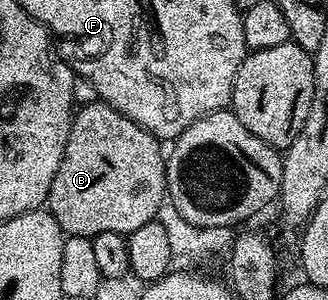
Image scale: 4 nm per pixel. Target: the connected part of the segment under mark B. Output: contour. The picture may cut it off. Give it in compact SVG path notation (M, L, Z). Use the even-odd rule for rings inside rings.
M84 103L74 112L71 120L71 128L69 129L69 137L65 141L65 153L61 157L61 165L57 165L57 177L53 177L53 185L47 194L46 206L49 208L51 215L57 221L57 225L63 230L64 236L80 235L86 239L91 239L97 233L121 233L128 236L131 232L141 229L141 225L152 222L156 218L155 215L159 211L159 206L165 203L168 198L167 194L167 161L165 151L161 148L160 140L154 135L150 135L141 125L137 125L133 121L129 121L129 117L125 117L117 109L110 107L108 103Z

